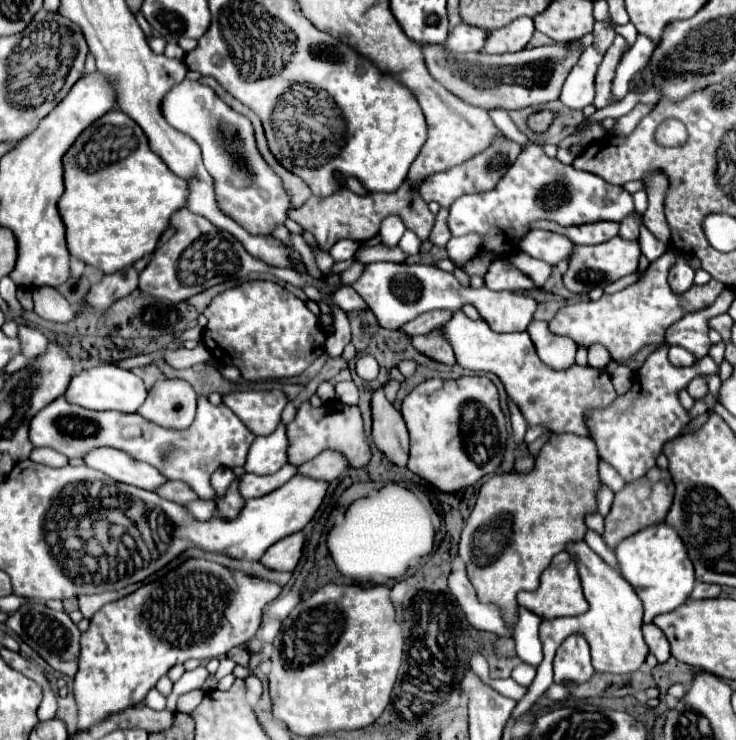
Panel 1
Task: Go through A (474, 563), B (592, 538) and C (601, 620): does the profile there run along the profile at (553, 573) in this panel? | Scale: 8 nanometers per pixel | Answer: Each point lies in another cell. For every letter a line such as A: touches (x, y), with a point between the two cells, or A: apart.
A: touches (539, 579)
B: apart
C: touches (582, 591)

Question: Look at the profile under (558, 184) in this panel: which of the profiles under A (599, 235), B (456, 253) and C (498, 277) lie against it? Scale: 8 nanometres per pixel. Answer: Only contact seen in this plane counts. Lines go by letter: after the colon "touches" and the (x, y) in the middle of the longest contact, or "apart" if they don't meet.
A: touches (573, 225)
B: touches (481, 243)
C: touches (491, 264)

